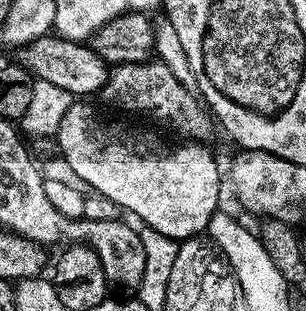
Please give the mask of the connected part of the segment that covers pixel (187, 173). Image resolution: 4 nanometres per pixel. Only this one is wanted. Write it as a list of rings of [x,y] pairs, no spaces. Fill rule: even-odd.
[[[73,101],[73,104],[67,109],[66,115],[62,118],[62,122],[56,130],[54,138],[55,141],[58,140],[58,146],[60,148],[60,150],[58,150],[59,155],[66,160],[67,164],[78,174],[84,184],[97,195],[103,196],[106,199],[110,199],[112,203],[118,204],[125,213],[130,212],[140,218],[139,221],[143,225],[150,226],[154,228],[156,232],[161,232],[164,236],[170,236],[171,239],[177,242],[187,241],[192,237],[201,235],[207,229],[209,220],[218,212],[218,202],[220,200],[220,170],[211,152],[202,147],[205,145],[198,142],[182,142],[179,143],[180,146],[176,147],[172,152],[170,147],[162,146],[158,141],[152,139],[151,134],[148,132],[102,120],[90,105],[82,102],[85,101]]]

